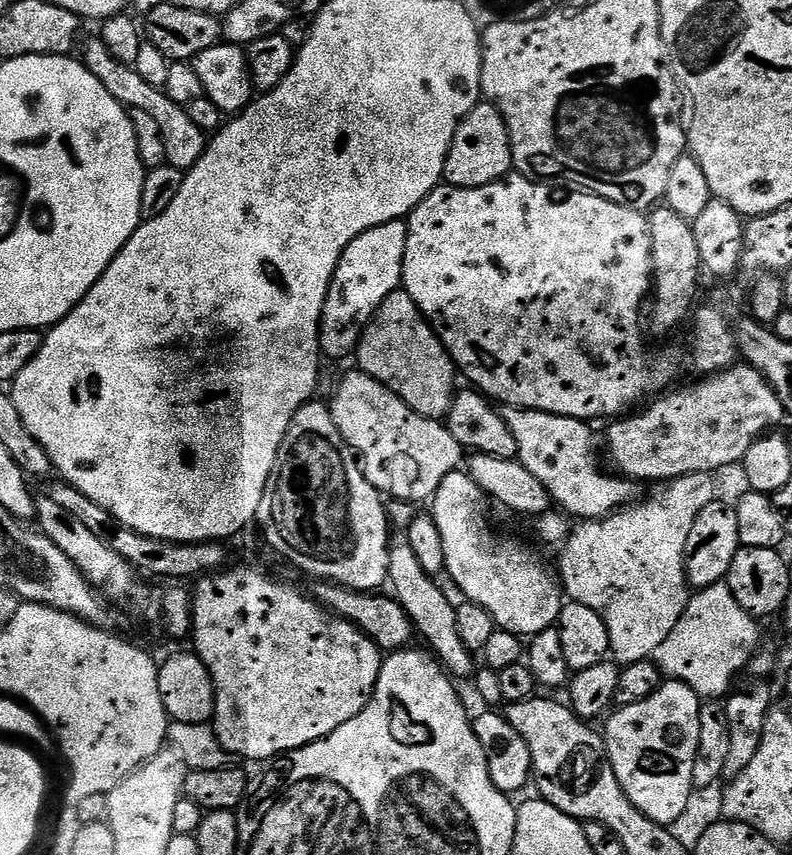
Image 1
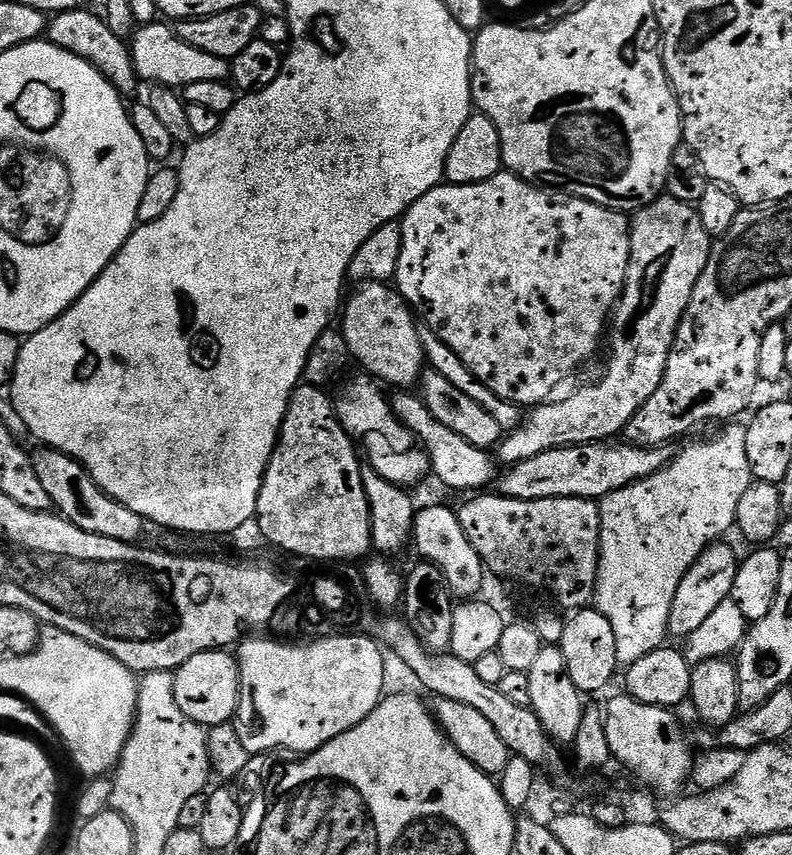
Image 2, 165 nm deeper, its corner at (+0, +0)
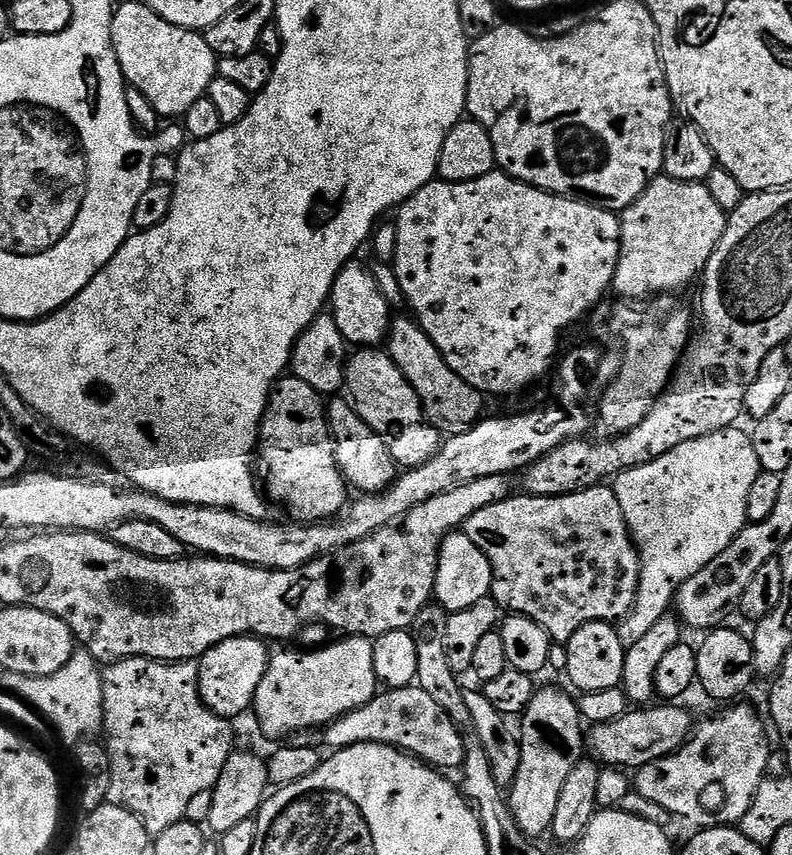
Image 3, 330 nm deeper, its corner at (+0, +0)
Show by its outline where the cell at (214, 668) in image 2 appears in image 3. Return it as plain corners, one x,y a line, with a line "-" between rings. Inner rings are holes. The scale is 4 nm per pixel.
235,636
226,642
218,642
218,646
198,660
198,686
204,705
225,718
240,716
247,708
249,711
255,705
258,686
262,686
269,655
269,645
258,636

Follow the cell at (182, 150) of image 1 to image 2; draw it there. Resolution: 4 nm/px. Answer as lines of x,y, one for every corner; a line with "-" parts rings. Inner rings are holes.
87,7
71,8
65,12
55,13
49,19
46,29
46,39
49,44
58,46
78,58
93,64
103,76
109,80
117,92
127,94
138,85
136,68
132,65
132,50
126,43
125,37
114,34
104,21
103,15
87,12

